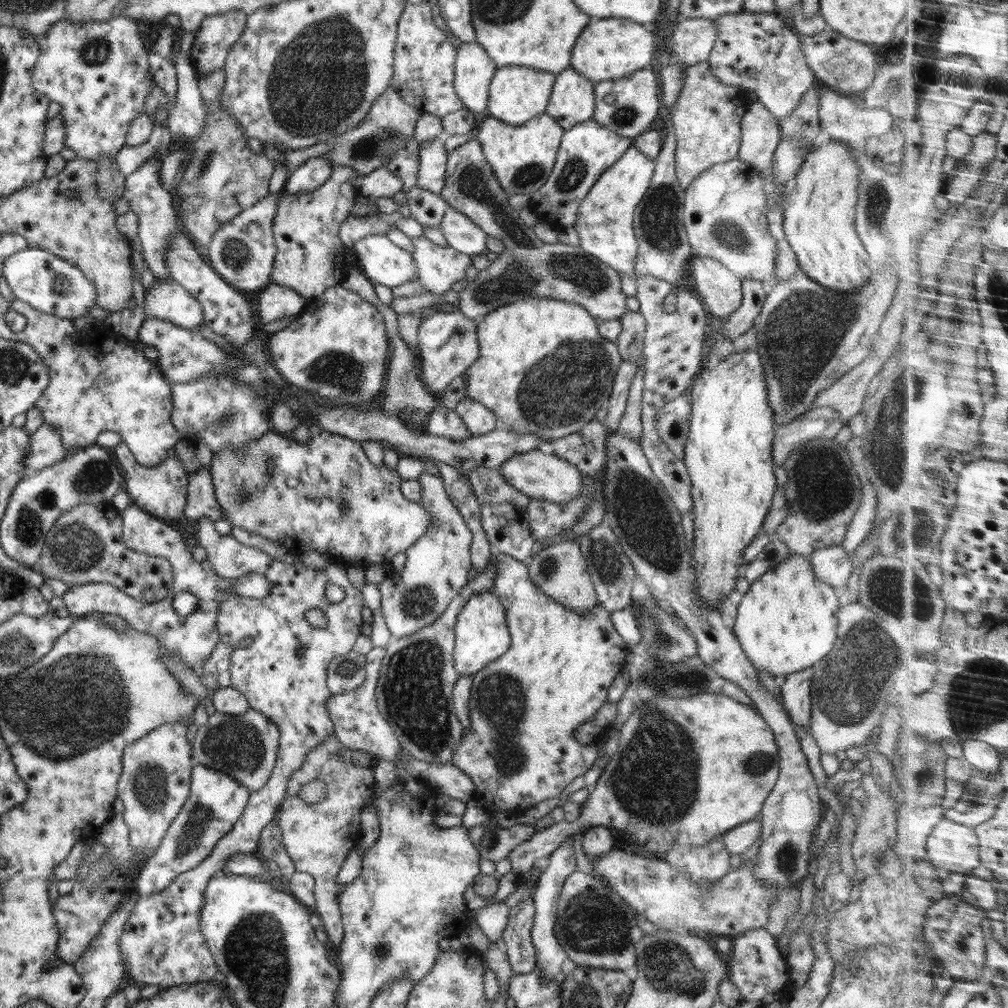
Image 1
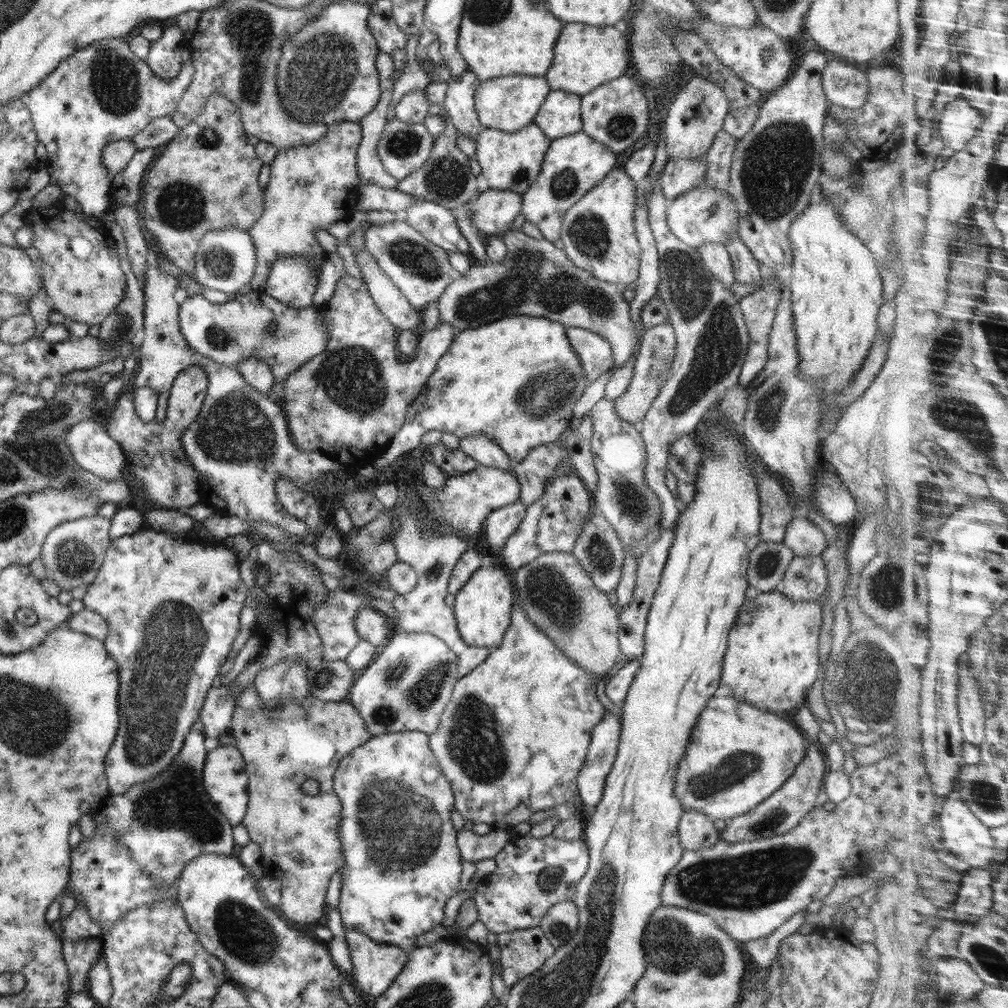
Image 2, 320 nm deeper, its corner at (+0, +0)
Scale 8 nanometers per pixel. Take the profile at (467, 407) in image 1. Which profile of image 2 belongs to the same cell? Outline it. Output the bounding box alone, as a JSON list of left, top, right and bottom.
[459,434,513,470]

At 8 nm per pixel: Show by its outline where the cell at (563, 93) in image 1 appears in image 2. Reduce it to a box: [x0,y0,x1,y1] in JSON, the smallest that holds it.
[533,90,581,140]

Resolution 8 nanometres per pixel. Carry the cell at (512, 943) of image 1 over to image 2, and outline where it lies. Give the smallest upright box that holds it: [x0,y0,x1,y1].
[497,926,555,988]

